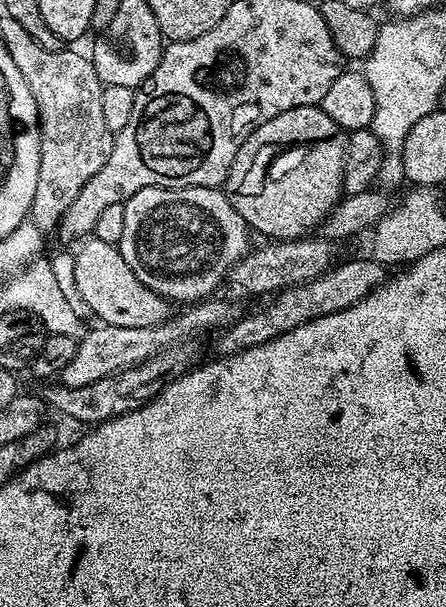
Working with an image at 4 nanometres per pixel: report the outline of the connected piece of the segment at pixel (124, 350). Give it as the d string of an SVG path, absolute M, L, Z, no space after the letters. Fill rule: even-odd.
M205 298L199 302L193 303L185 310L181 316L173 315L171 318L164 320L161 324L155 326L110 326L109 324L100 324L96 329L85 331L84 335L79 337L76 345L74 358L66 362L66 366L58 373L59 383L66 386L90 386L90 382L98 382L98 378L106 378L115 372L125 372L128 368L137 368L139 364L145 364L150 358L154 358L163 348L170 348L173 344L191 341L192 336L199 332L208 332L211 328L220 330L233 319L234 313L232 308L224 300L217 298Z

